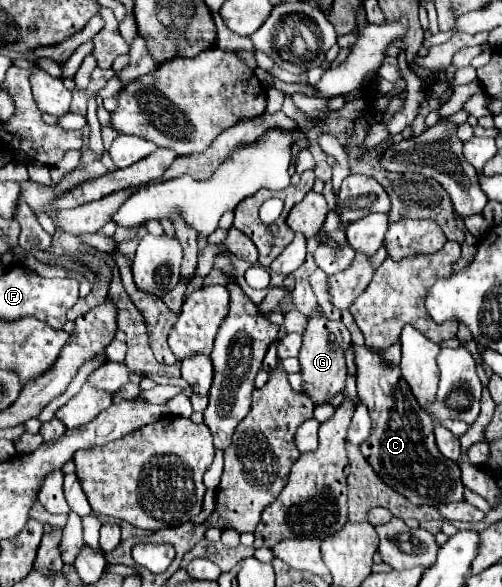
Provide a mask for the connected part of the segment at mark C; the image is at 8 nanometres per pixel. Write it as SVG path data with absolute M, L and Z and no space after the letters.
M353 345L357 367L357 395L369 407L375 431L359 449L373 465L375 473L395 491L407 491L407 499L415 505L439 505L463 499L461 469L445 459L435 445L433 423L427 411L415 401L399 365L389 365L383 353L371 351L367 345Z

